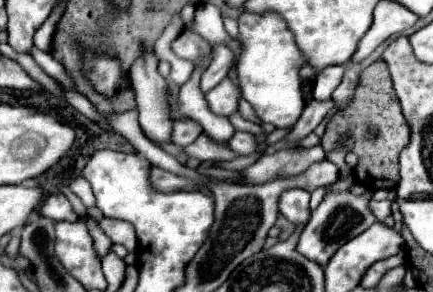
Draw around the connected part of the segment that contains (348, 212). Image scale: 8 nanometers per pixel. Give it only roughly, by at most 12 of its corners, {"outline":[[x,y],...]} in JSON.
{"outline":[[372,192],[332,194],[312,212],[296,250],[326,266],[370,228]]}

